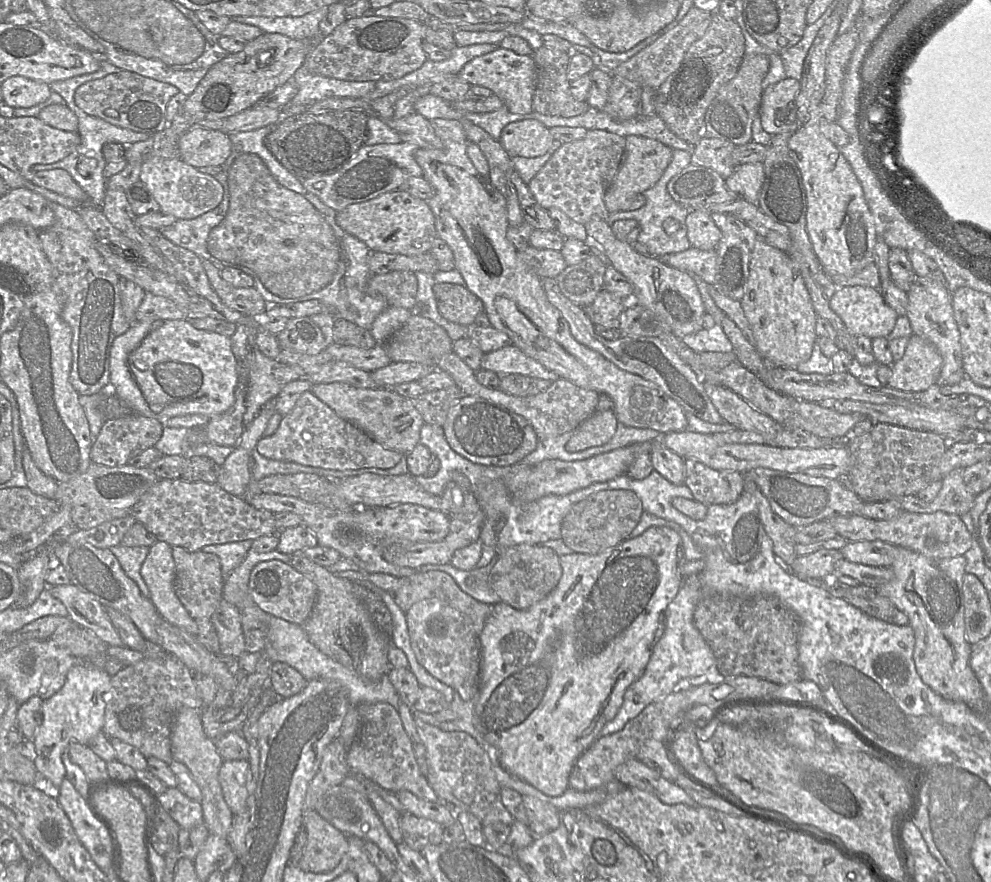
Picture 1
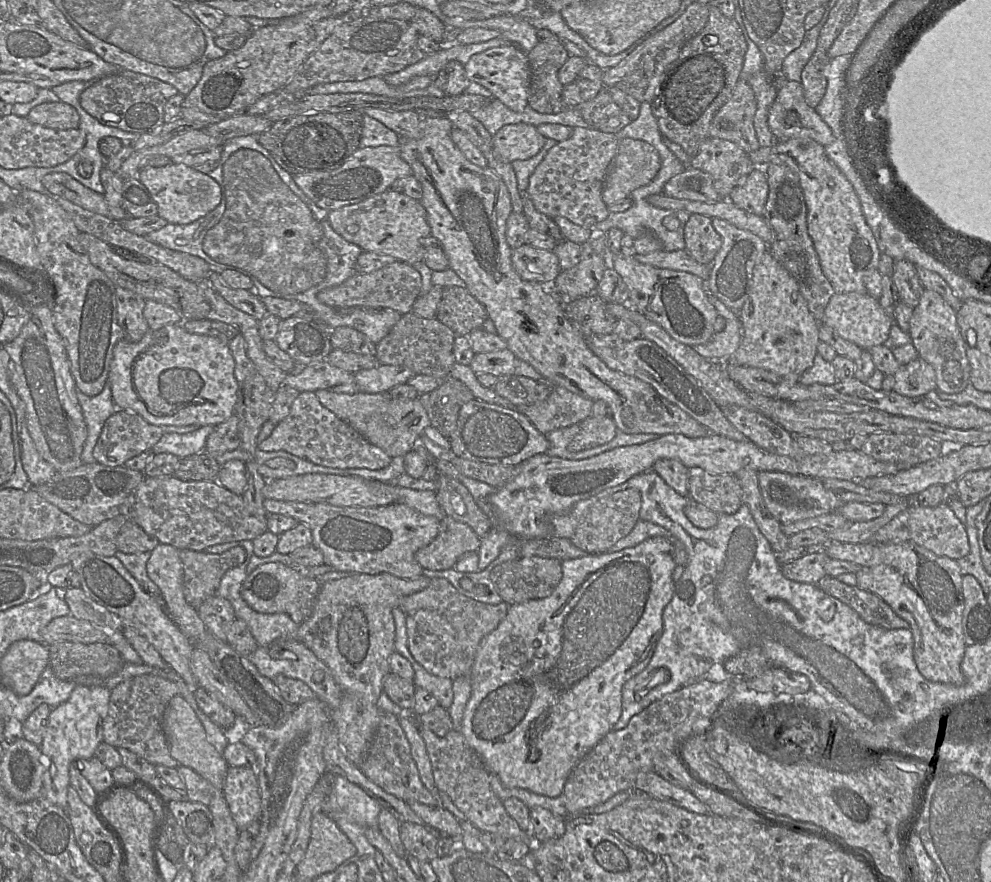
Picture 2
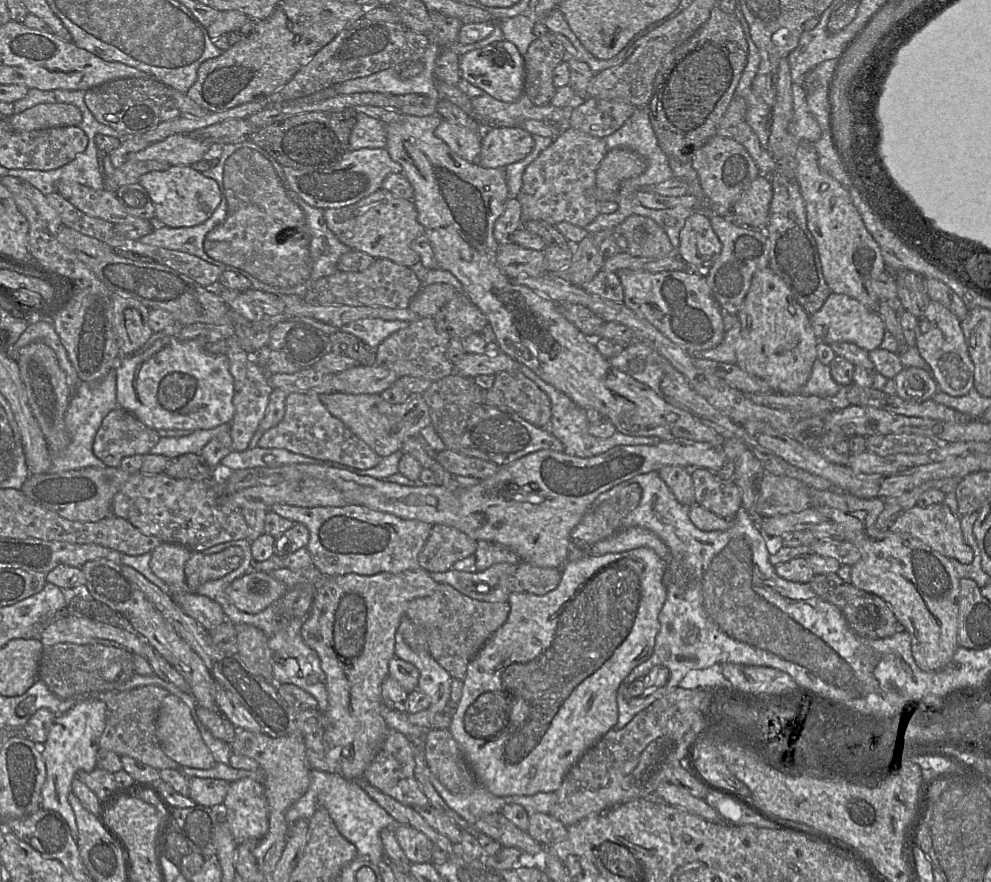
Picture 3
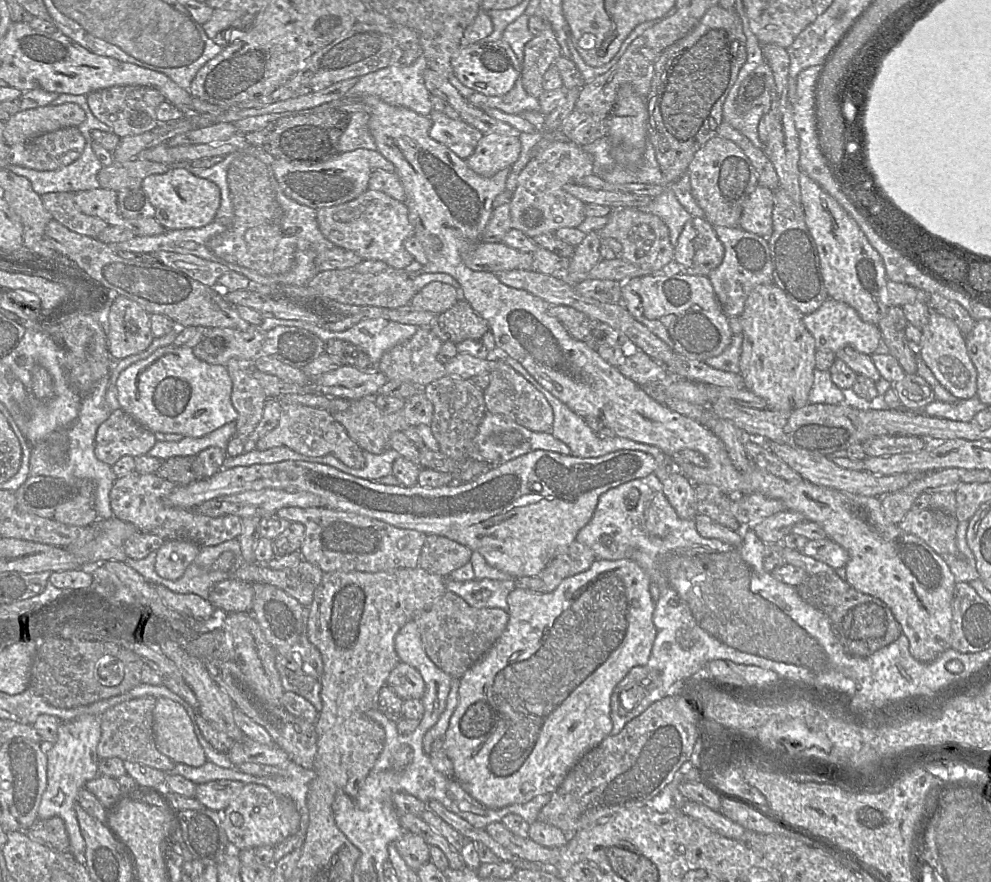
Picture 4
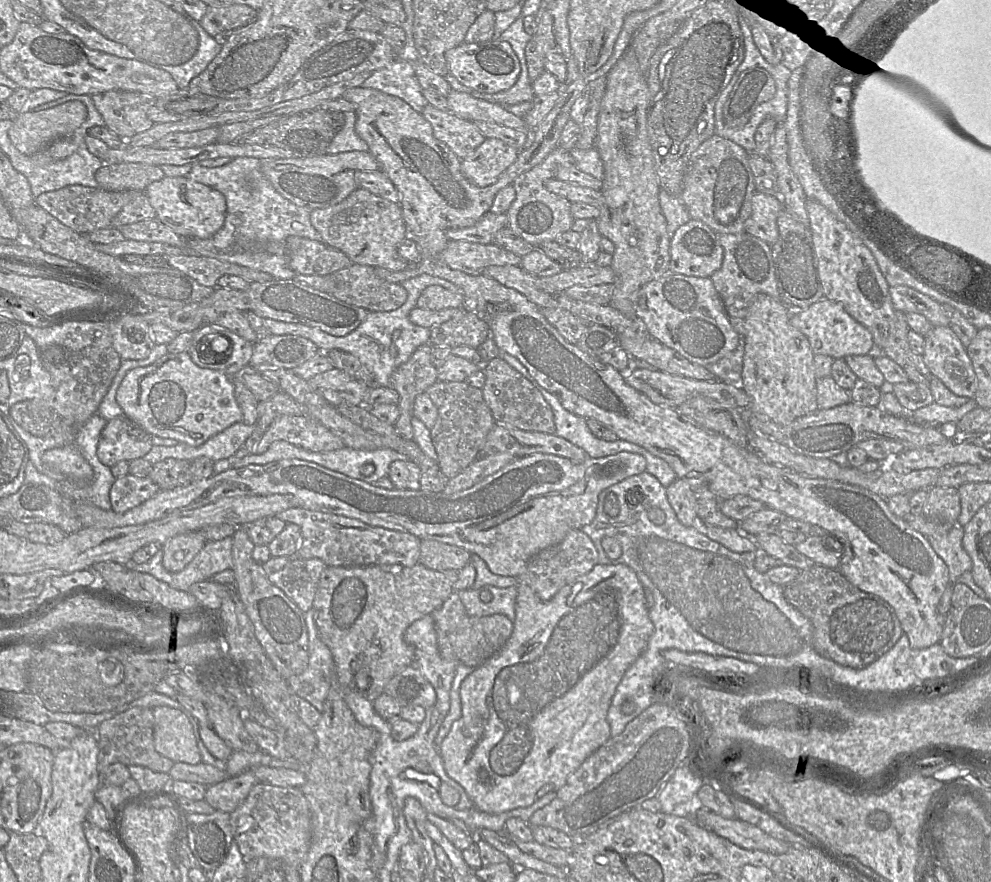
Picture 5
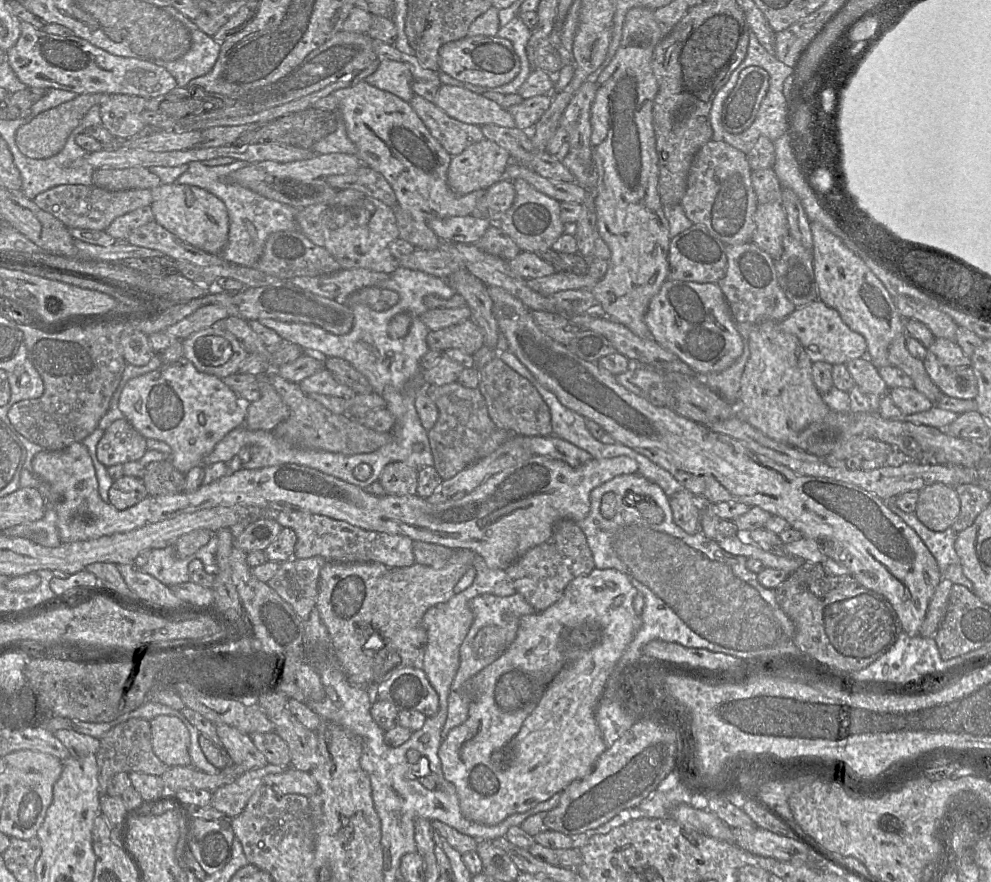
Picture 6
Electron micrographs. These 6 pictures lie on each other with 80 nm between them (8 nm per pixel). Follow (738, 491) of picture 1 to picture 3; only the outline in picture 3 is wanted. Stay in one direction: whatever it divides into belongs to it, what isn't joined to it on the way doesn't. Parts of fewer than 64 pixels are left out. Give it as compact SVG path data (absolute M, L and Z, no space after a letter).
M700 468L691 470L695 504L731 521L742 509L741 492L734 481L725 481L715 473Z

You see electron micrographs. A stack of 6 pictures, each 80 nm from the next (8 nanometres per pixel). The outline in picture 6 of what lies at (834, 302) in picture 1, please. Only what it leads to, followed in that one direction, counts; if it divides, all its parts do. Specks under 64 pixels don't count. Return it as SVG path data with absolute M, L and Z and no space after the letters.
M821 300L796 308L792 314L779 322L779 328L798 338L813 363L822 361L831 365L847 364L853 359L867 357L868 354L865 338L851 330L840 314Z

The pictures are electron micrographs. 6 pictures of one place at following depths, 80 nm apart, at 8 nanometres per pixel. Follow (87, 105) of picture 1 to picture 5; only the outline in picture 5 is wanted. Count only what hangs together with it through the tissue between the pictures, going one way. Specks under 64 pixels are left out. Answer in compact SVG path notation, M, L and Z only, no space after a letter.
M110 90L103 93L92 95L92 100L96 109L105 121L106 127L127 141L134 135L150 129L154 122L149 119L148 109L156 104L157 98L148 93Z

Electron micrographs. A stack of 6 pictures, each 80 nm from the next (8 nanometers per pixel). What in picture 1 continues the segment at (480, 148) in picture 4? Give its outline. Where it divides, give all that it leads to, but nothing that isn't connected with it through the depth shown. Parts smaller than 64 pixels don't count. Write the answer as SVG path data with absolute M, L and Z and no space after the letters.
M524 119L507 124L499 138L509 157L526 158L544 155L553 141L549 128L535 119Z

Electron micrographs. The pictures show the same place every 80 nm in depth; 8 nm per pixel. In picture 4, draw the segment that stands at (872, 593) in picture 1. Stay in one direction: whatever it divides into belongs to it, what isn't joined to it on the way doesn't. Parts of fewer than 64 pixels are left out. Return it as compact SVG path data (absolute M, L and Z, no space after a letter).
M835 571L809 575L796 590L806 603L828 616L834 634L844 650L852 656L867 657L894 642L903 633L900 624L884 602L857 591Z

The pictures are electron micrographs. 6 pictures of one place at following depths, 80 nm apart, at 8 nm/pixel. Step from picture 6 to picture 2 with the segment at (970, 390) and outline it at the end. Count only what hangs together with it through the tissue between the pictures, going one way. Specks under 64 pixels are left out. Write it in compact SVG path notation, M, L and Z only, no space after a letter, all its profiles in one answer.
M928 289L923 291L919 303L913 308L909 334L919 357L933 366L936 373L937 389L944 393L955 394L962 392L971 383L971 366L957 324L956 311L937 292Z

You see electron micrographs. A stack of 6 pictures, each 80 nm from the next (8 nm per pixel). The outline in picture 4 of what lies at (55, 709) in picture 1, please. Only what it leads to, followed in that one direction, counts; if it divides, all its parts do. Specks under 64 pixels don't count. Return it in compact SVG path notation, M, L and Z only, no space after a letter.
M83 715L72 721L62 721L55 743L41 742L47 756L47 787L38 809L39 819L60 817L64 823L70 841L70 852L85 864L85 840L81 833L74 808L78 802L78 793L86 788L86 783L100 775L98 743L101 737L101 715Z

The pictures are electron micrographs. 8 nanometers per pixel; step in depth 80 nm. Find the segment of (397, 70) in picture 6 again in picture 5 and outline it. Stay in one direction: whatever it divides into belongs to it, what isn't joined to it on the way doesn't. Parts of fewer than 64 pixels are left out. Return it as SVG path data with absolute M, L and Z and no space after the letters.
M395 58L383 68L372 72L361 87L396 96L419 113L428 104L422 94L422 87L415 75L412 61Z

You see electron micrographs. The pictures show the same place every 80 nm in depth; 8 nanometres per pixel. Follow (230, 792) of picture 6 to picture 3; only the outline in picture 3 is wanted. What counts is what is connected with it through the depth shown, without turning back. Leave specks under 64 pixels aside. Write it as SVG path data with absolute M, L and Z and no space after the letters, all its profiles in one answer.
M191 777L189 781L189 797L198 805L216 808L220 817L225 813L224 800L230 782L223 779Z

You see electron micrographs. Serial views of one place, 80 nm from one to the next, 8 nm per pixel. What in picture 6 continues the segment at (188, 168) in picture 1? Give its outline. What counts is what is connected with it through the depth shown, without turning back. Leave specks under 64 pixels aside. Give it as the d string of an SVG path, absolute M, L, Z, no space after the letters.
M161 184L151 189L155 221L184 242L207 253L219 255L227 244L229 232L228 211L222 200L197 186Z

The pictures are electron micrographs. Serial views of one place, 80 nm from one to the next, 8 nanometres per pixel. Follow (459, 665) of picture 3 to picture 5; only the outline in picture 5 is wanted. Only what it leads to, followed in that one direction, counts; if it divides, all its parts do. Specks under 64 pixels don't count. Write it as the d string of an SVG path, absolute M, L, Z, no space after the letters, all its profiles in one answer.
M453 592L431 615L441 657L473 668L482 665L501 650L513 631L513 622L503 614L482 617L468 615L457 592Z

